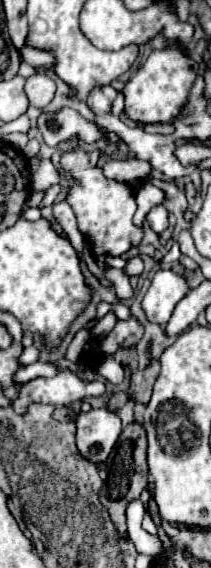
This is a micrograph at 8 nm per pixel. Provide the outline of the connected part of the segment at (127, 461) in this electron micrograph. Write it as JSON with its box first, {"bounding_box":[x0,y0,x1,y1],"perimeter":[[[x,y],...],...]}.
{"bounding_box":[101,422,147,536],"perimeter":[[[131,422],[129,426],[123,428],[123,432],[115,444],[115,452],[111,452],[111,456],[107,458],[107,480],[101,490],[103,506],[109,510],[111,520],[115,522],[115,526],[119,528],[119,532],[123,536],[127,536],[125,522],[121,522],[121,516],[125,516],[125,506],[131,500],[139,498],[139,494],[143,492],[145,486],[147,486],[147,436],[145,436],[145,430],[141,424]]]}

